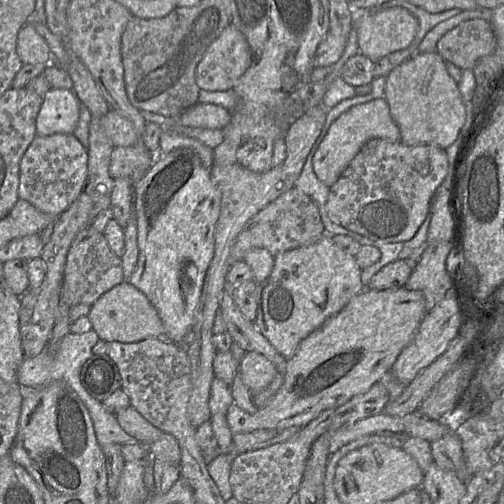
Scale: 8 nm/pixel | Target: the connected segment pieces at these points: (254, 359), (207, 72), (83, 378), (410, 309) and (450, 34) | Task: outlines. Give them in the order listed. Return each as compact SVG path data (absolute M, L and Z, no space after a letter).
M246 352L238 367L238 376L251 392L265 389L276 377L274 364L257 352Z
M229 24L198 63L195 81L202 90L230 90L251 64L252 52L245 36Z
M107 354L91 356L81 368L80 381L87 393L101 403L114 391L121 389L121 377L118 368Z
M399 287L388 290L364 289L336 315L302 340L294 355L287 361L283 384L265 407L250 414L234 402L227 411L227 422L233 434L261 429L285 429L290 426L305 427L327 409L337 409L351 398L367 392L390 371L402 350L414 339L427 314L422 292Z
M471 19L461 22L443 35L436 51L461 70L474 69L477 62L493 53L497 40L490 21Z

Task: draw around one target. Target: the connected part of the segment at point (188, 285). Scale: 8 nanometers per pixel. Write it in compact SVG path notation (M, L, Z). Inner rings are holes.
M179 148L165 155L158 155L151 168L133 184L133 210L137 221L138 259L131 276L125 280L139 289L158 312L169 341L180 345L192 331L195 321L195 311L199 303L204 278L214 255L215 227L221 211L221 192L213 183L210 169L203 166L199 156L189 148Z

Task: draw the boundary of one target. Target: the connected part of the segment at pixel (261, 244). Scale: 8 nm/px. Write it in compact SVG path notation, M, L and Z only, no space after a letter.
M293 187L248 220L232 246L230 265L237 261L243 261L245 255L252 249L264 248L274 257L284 251L311 245L325 233L316 203L303 191Z

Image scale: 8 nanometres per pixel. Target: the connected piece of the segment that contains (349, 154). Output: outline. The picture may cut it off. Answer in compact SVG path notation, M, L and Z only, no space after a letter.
M377 98L352 106L333 121L312 157L313 170L317 178L331 187L365 143L373 138L400 142L399 127L391 116L385 98Z

